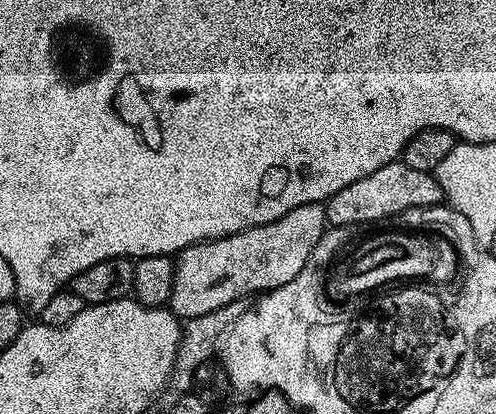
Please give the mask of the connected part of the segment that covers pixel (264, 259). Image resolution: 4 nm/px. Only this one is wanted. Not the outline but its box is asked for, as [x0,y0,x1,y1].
[167,203,326,321]

